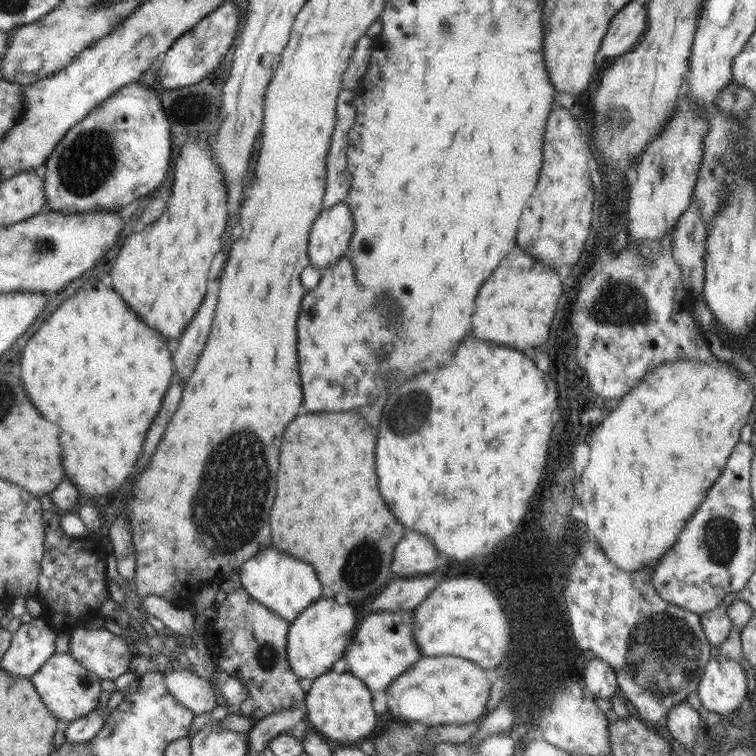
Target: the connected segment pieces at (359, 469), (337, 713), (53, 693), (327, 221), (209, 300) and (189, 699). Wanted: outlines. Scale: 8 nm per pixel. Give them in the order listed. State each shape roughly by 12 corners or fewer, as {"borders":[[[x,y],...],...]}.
{"borders":[[[376,428],[284,432],[271,546],[350,601],[396,578]],[[350,672],[313,680],[310,726],[349,744],[376,728],[372,694]],[[55,653],[31,682],[65,723],[92,712],[101,680]],[[348,202],[322,210],[308,238],[310,264],[344,257],[354,234]],[[218,284],[173,345],[176,380],[190,380],[212,330]],[[175,665],[168,693],[194,716],[220,713],[211,684]]]}

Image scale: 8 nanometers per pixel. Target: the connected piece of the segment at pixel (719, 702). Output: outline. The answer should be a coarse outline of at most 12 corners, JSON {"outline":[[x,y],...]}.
{"outline":[[712,656],[696,693],[728,716],[749,693],[746,671]]}

